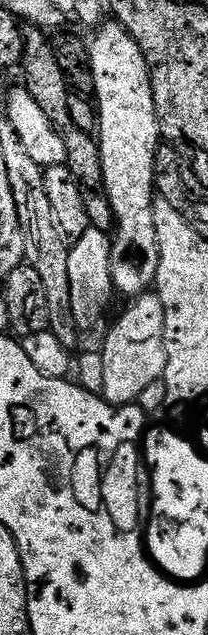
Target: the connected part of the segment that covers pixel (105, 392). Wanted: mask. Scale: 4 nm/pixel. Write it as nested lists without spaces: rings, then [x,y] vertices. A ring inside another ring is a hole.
[[[159,293],[137,294],[112,322],[100,346],[100,387],[98,393],[110,404],[126,406],[135,403],[138,392],[151,382],[163,378],[166,364],[164,347],[164,309]]]

